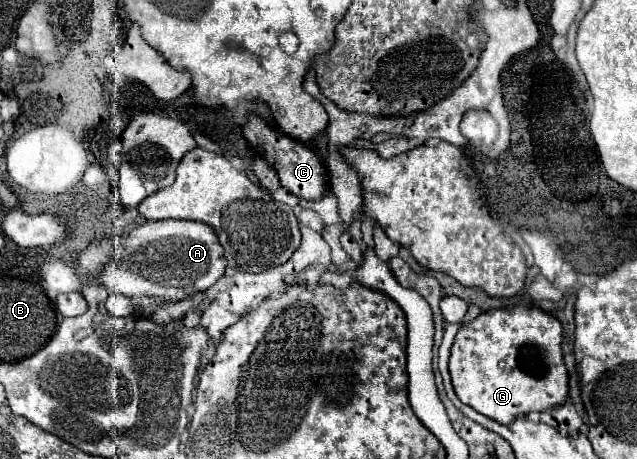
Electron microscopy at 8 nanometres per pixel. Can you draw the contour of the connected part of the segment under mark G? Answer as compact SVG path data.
M514 305L486 311L472 323L464 323L456 335L450 355L450 375L456 395L478 413L508 425L530 411L546 411L568 399L568 369L562 359L562 323L536 305Z

